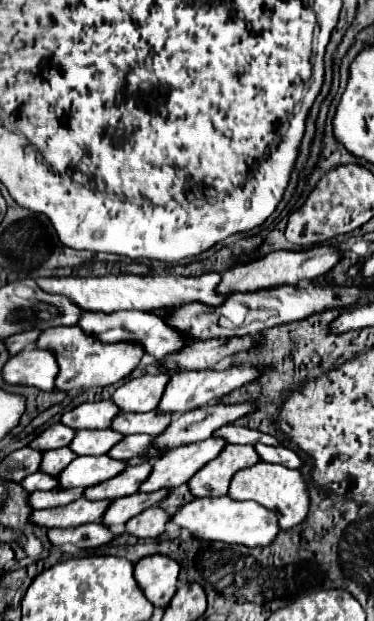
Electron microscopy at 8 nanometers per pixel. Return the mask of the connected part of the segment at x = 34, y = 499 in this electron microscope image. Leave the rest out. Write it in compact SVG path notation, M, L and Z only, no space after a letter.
M57 488L57 490L49 490L49 492L31 492L27 498L27 504L31 508L57 508L57 506L65 506L71 504L73 500L83 496L83 488Z

